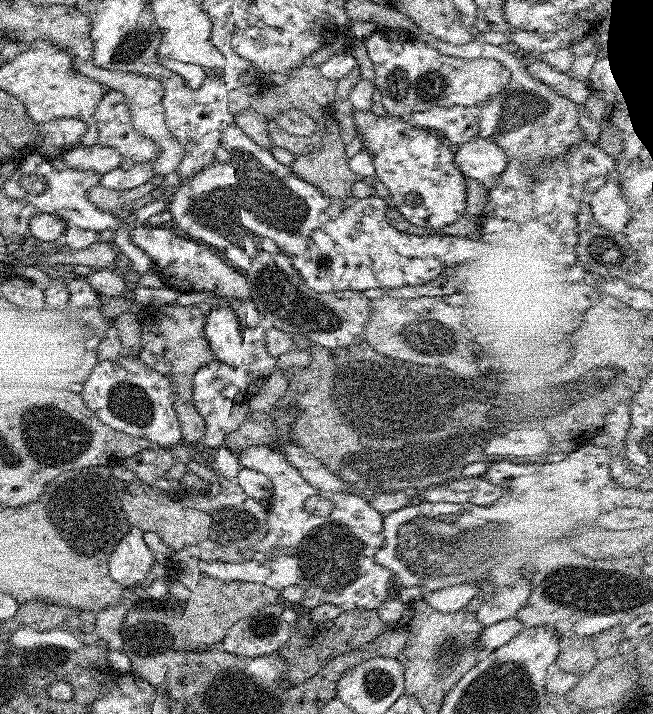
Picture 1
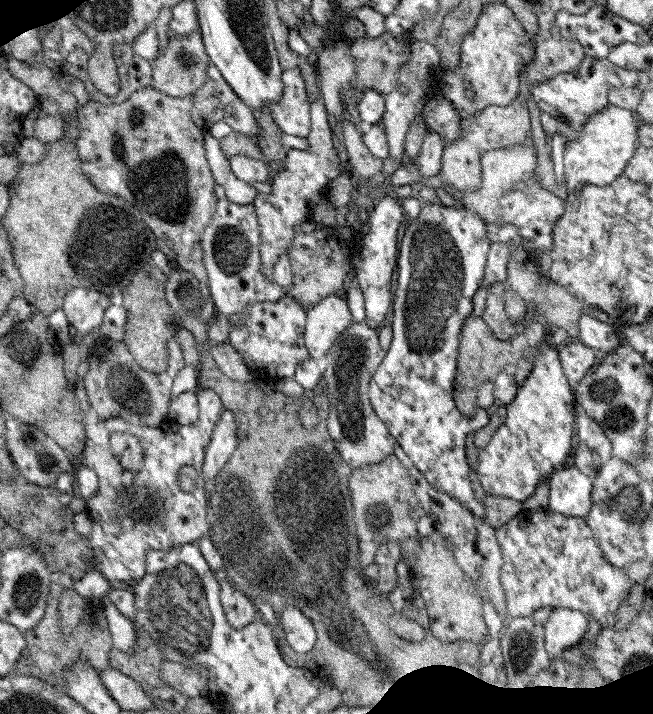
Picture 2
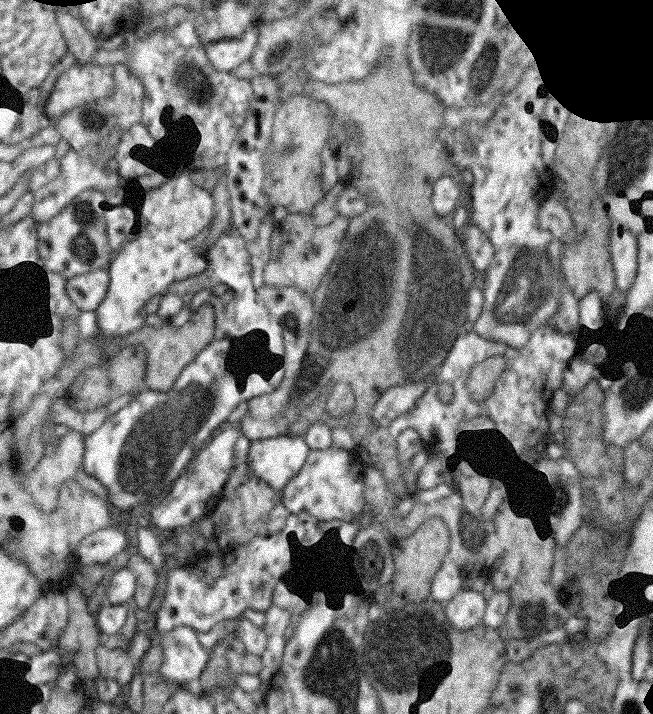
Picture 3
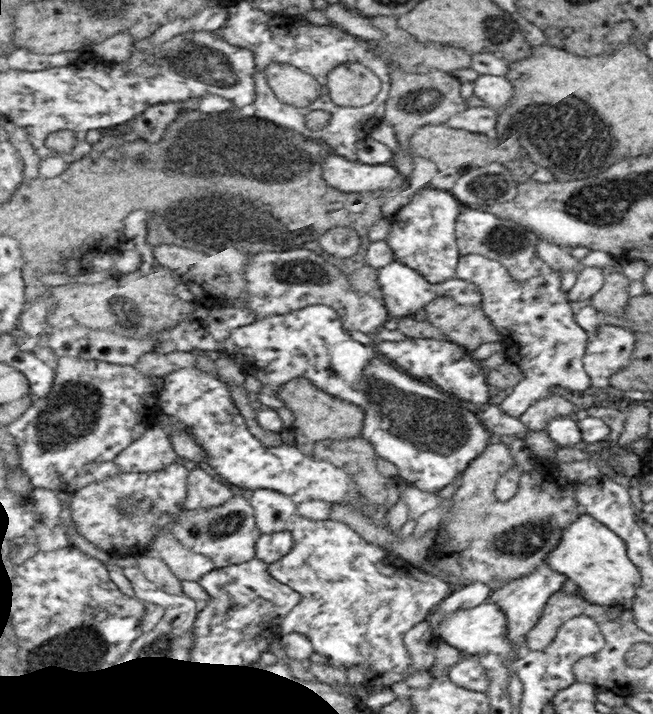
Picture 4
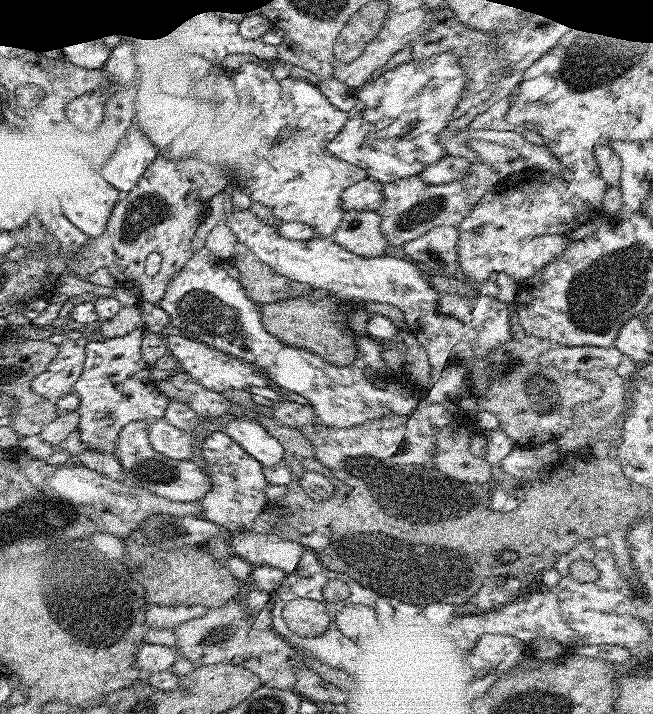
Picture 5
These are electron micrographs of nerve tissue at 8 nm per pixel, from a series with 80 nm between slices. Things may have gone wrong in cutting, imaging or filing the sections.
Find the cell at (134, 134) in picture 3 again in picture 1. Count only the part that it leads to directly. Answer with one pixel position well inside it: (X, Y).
(477, 159)

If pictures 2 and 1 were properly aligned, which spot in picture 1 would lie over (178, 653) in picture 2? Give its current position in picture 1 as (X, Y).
(487, 553)

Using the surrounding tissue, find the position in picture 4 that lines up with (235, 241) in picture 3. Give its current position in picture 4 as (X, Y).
(220, 342)

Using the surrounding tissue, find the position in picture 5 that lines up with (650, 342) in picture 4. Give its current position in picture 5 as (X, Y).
(12, 378)

